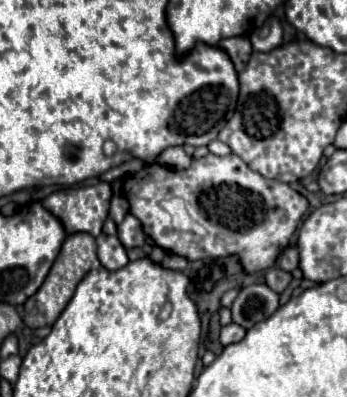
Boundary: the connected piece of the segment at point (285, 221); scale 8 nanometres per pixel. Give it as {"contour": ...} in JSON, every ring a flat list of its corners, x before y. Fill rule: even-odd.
{"contour":[[212,153,200,159,192,157,192,165,184,171,170,171,156,163,146,165,138,173,126,177,124,193,130,203,130,213,140,219,146,235,158,247,168,253,184,255,190,261,236,253,248,273,262,271,276,263,278,253,288,245,308,209,308,201,290,189,290,185,262,177,234,153,226,157],[170,197,182,197,188,201,188,211,192,219,204,227,204,235,180,233,170,227,166,229,166,213,158,203]]}

